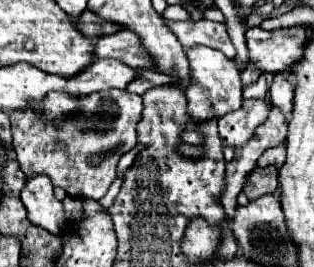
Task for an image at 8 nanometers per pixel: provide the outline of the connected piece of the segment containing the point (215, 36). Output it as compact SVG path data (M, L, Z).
M185 20L175 24L171 22L171 30L175 32L185 50L203 44L221 50L225 56L235 56L235 48L231 44L227 28L221 22L209 22L209 20L199 20L199 22Z

